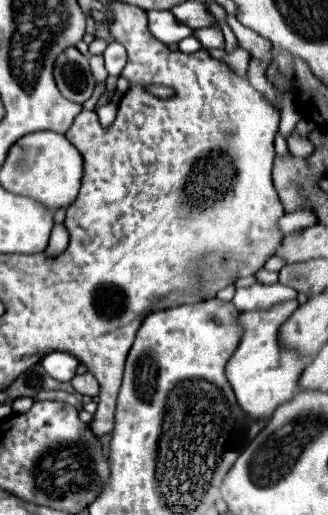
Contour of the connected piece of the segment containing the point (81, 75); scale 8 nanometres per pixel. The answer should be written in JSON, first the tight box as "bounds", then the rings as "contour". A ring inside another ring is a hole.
{"bounds":[55,48,97,104],"contour":[[[67,48],[55,62],[55,82],[61,94],[77,104],[91,98],[97,82],[91,74],[87,58],[77,48]]]}

